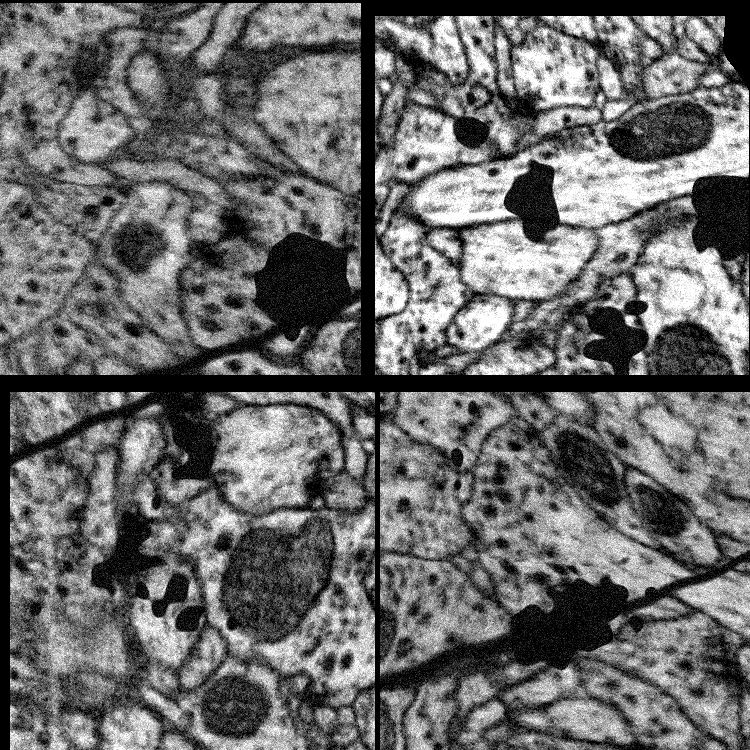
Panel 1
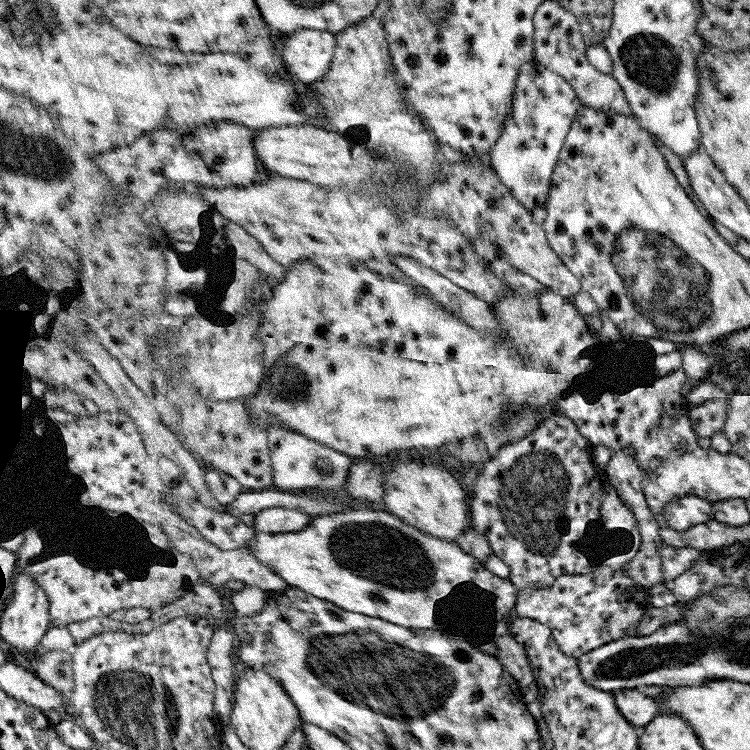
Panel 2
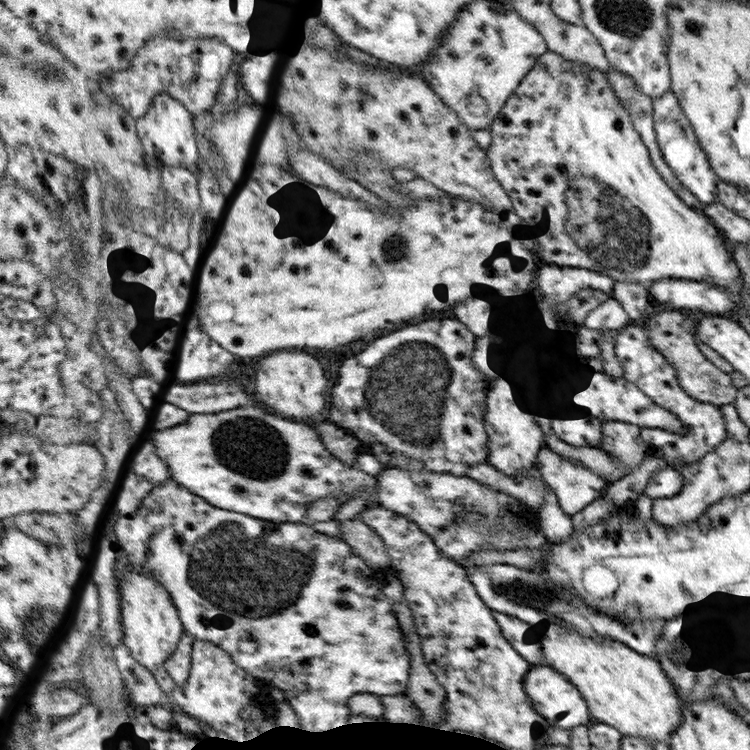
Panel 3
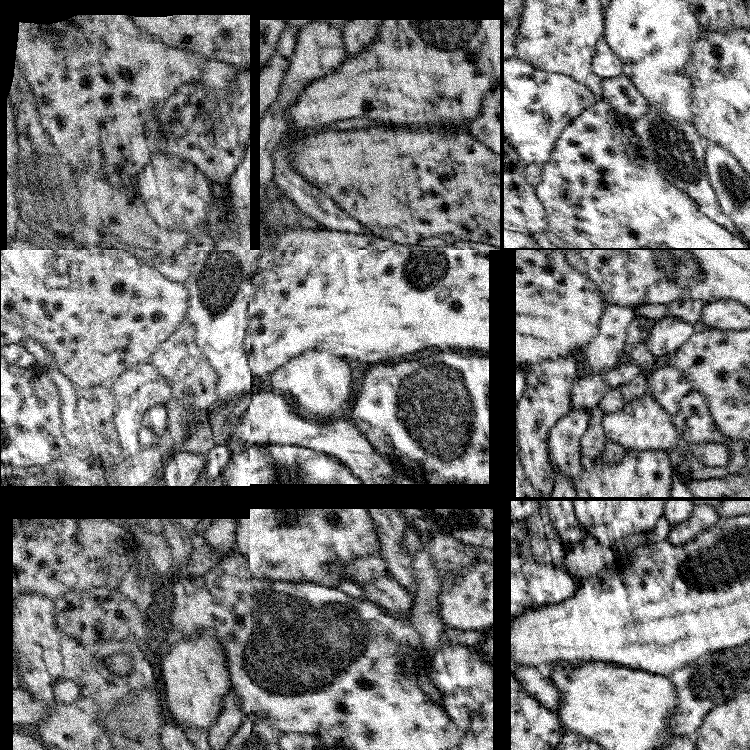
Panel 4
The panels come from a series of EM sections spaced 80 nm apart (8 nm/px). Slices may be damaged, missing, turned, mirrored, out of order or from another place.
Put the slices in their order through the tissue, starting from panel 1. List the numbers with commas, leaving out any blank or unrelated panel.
1, 4, 3, 2

